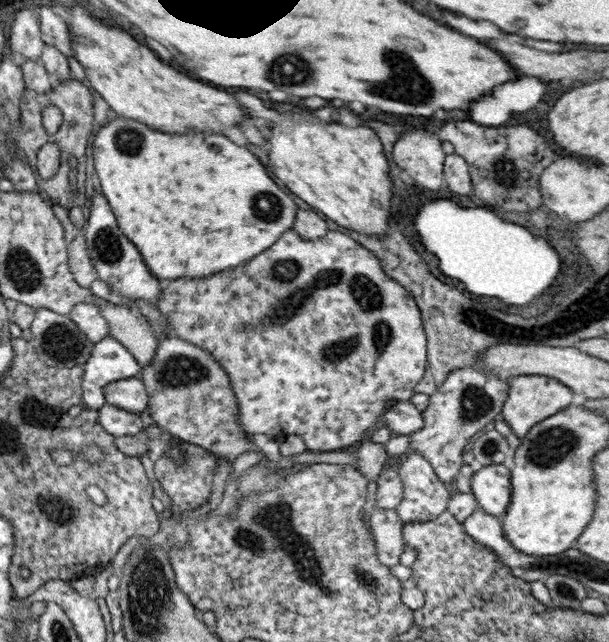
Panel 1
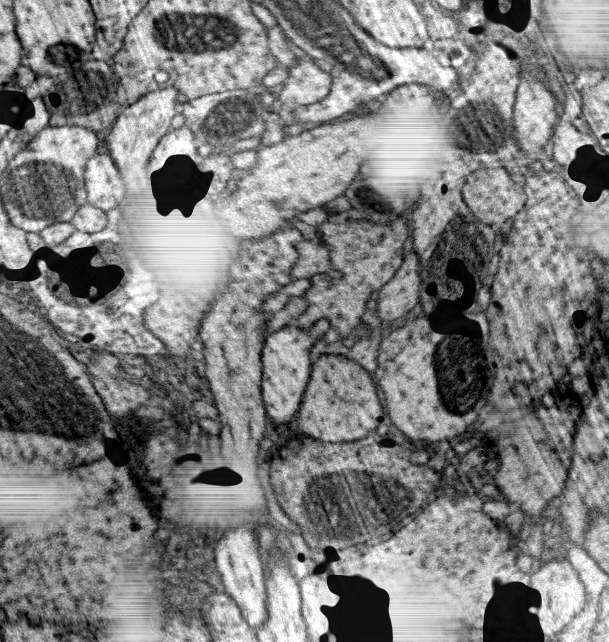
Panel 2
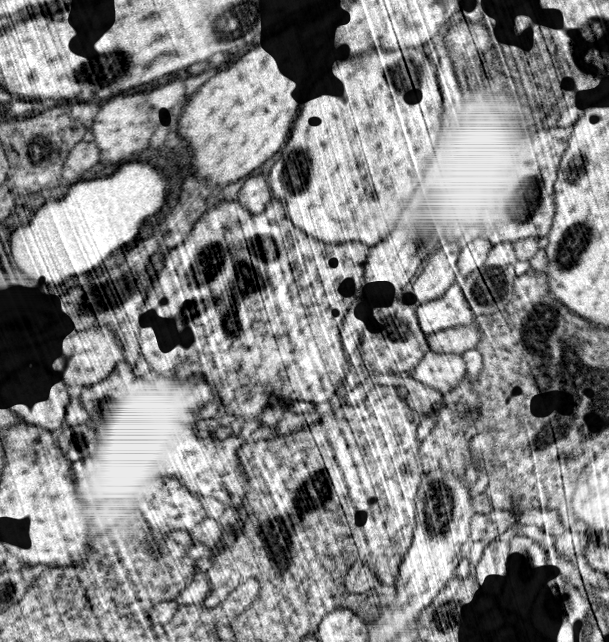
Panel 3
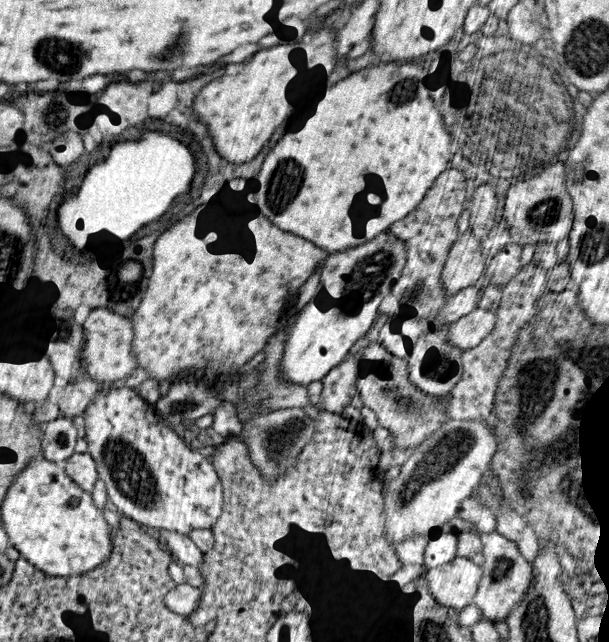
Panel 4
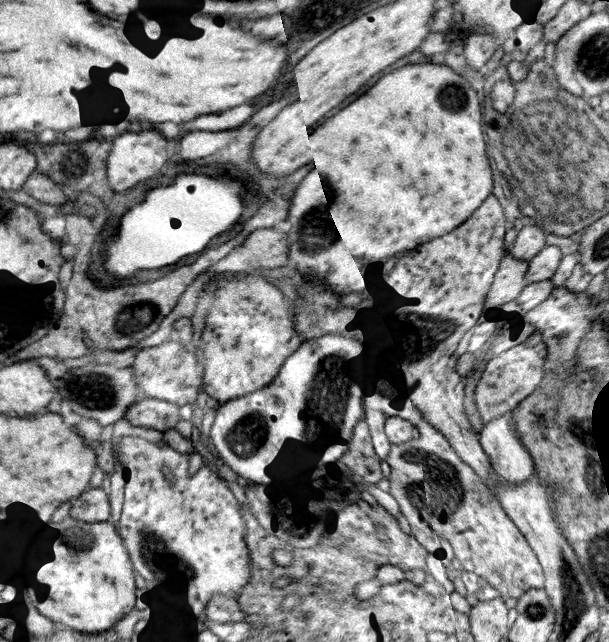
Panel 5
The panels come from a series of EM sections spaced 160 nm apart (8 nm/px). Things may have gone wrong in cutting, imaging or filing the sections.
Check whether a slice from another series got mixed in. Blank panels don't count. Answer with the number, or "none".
2

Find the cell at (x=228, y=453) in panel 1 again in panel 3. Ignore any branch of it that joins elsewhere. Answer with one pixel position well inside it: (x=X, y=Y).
(x=391, y=342)

